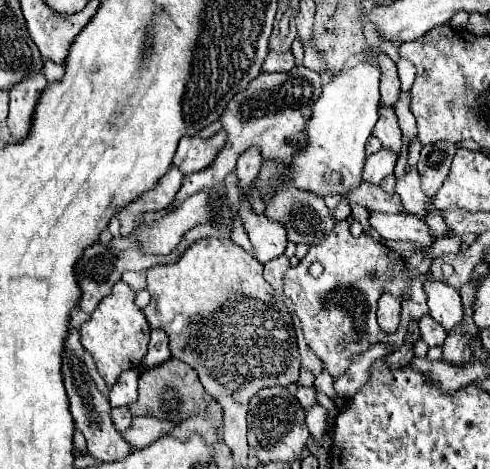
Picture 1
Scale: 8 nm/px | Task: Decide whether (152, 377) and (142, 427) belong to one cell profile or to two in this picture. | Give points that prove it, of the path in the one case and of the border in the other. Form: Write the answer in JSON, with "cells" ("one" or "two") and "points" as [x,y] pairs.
{"cells":"two","points":[[134,417],[154,416],[155,418],[168,420],[169,422],[177,424]]}

